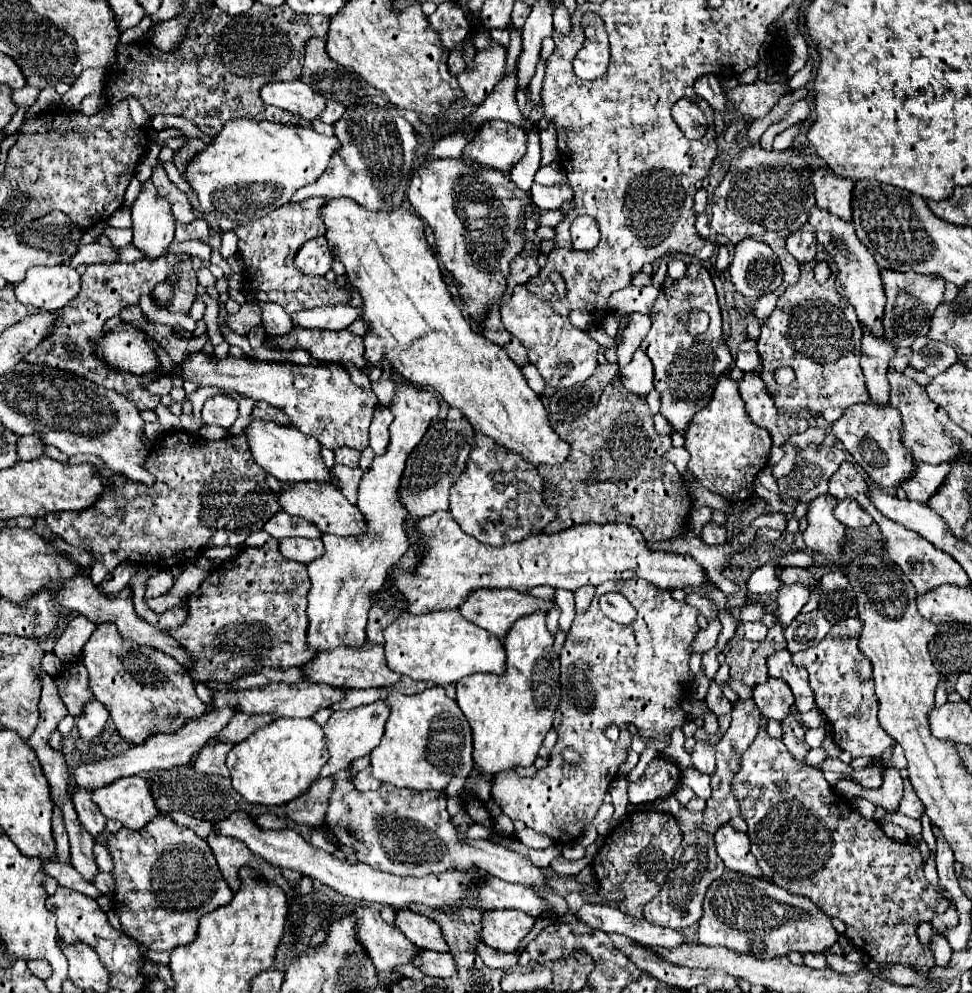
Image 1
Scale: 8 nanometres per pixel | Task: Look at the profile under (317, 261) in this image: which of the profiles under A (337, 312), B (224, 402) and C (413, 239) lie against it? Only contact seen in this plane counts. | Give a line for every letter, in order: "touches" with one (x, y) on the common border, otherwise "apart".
A: apart
B: apart
C: touches (329, 246)

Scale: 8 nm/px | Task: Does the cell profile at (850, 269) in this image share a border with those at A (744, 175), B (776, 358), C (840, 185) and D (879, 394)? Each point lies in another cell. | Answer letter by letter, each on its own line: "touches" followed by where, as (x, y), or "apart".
A: touches (809, 211)
B: touches (837, 287)
C: touches (832, 213)
D: touches (870, 331)

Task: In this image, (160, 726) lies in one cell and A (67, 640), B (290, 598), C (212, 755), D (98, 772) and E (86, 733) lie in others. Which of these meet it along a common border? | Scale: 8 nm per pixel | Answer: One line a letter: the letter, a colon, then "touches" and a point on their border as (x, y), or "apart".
A: touches (87, 640)
B: touches (190, 676)
C: apart
D: touches (166, 732)
E: touches (103, 706)

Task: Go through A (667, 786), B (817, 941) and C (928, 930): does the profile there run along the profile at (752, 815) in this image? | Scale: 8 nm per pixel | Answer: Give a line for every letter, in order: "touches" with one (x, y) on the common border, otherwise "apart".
A: apart
B: touches (799, 894)
C: touches (917, 933)

